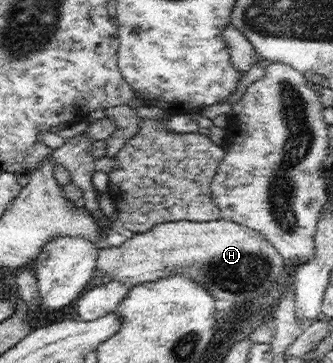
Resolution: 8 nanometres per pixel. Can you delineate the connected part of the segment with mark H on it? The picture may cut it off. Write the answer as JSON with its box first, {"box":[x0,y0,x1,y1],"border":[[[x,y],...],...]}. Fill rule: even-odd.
{"box":[96,220,285,310],"border":[[[177,220],[156,224],[147,232],[137,233],[125,244],[114,247],[99,247],[96,271],[106,280],[115,280],[133,287],[135,284],[154,282],[163,276],[184,274],[206,288],[215,299],[216,310],[231,309],[238,302],[253,300],[269,290],[280,277],[285,260],[263,234],[237,224],[232,220],[209,222]]]}

